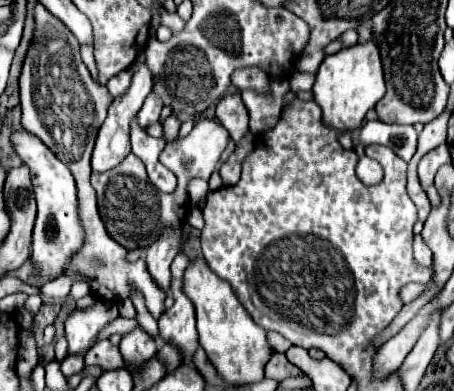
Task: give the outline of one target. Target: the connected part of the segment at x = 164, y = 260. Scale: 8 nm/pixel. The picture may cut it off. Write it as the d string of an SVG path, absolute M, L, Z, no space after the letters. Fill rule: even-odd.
M167 226L163 230L163 234L145 252L147 254L145 256L147 268L151 270L151 276L159 282L159 286L163 286L163 290L167 290L167 286L171 282L169 266L181 250L181 240L183 240L183 228L181 226Z

